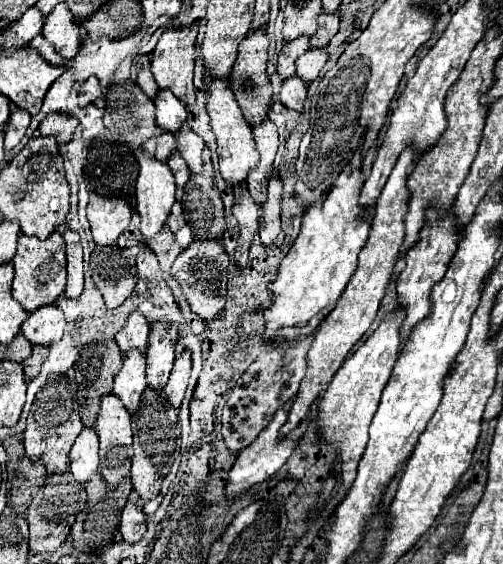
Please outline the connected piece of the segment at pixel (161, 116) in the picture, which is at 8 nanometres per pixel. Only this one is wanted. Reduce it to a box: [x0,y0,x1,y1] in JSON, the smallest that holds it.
[154,91,188,133]

